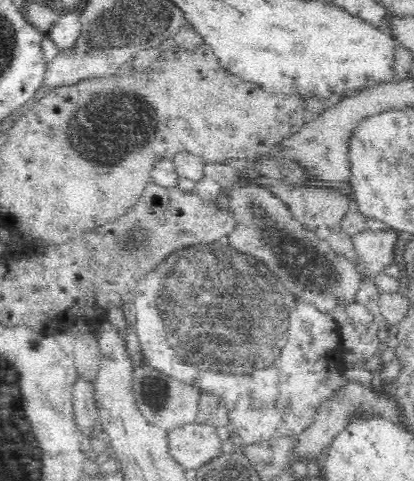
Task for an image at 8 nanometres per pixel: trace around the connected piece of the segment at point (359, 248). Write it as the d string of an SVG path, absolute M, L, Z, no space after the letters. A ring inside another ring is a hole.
M366 230L349 236L351 249L358 258L366 262L367 271L372 274L382 273L382 270L392 263L393 248L396 233L391 230Z

